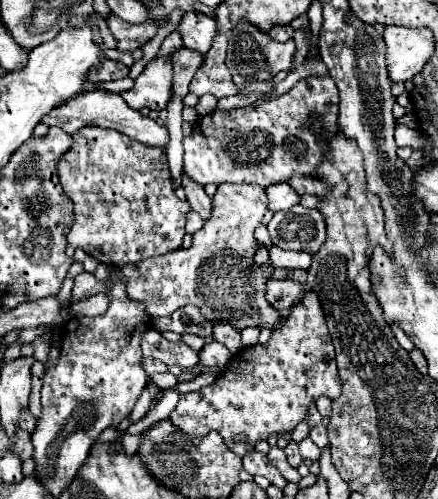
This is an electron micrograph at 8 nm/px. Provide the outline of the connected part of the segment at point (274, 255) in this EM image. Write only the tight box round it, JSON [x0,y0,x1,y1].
[267,247,311,269]

